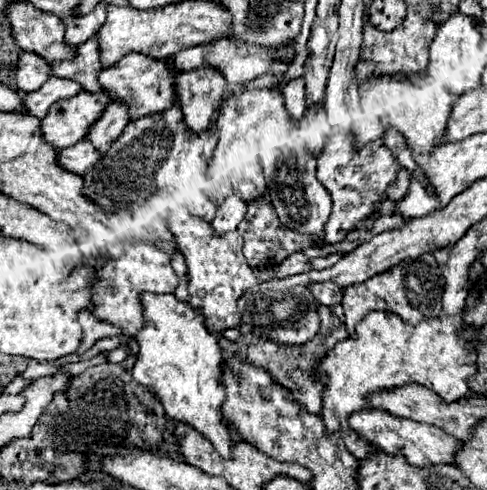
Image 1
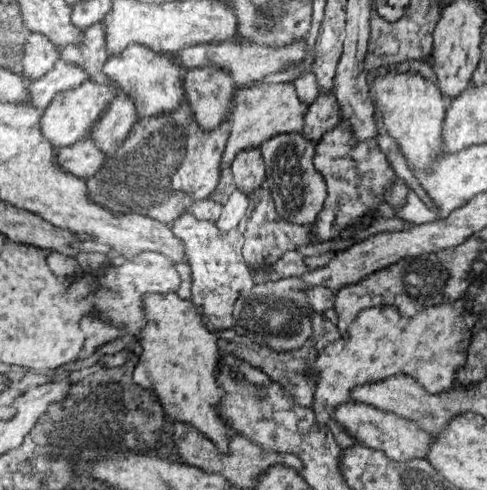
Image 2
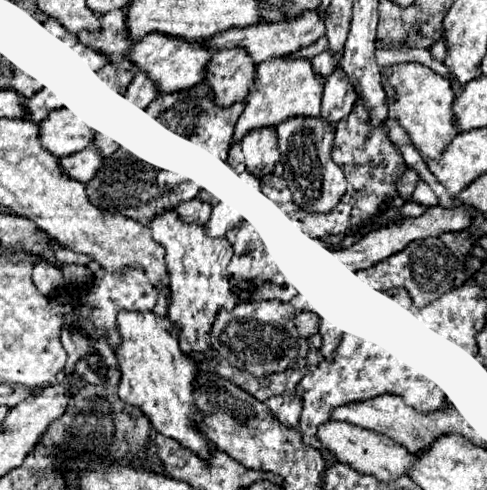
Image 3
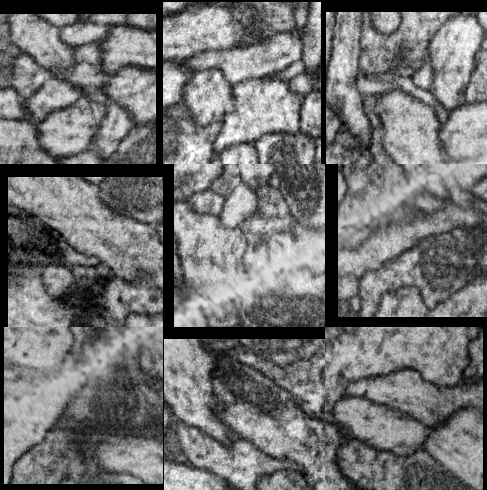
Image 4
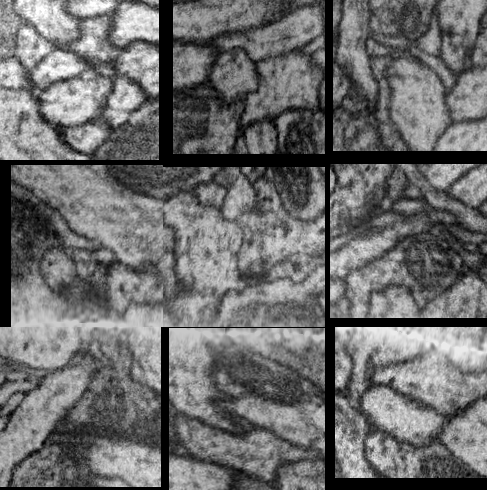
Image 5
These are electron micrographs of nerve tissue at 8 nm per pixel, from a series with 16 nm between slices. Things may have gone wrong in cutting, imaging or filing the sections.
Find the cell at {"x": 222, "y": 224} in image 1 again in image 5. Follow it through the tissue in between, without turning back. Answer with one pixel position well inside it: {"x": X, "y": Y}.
{"x": 241, "y": 197}

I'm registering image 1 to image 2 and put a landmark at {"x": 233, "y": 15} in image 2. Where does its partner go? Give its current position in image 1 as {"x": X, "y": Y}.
{"x": 230, "y": 12}

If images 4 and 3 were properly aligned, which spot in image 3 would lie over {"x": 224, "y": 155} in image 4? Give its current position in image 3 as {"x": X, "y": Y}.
{"x": 245, "y": 138}

